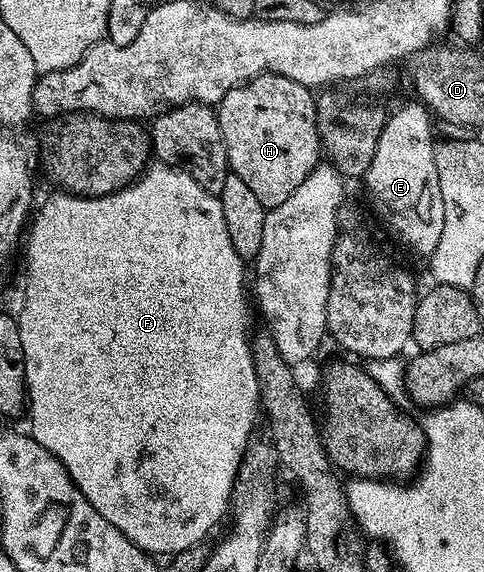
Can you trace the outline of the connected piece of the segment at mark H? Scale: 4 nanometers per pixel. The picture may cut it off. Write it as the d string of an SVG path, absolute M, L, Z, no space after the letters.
M262 73L251 81L232 87L232 91L228 91L228 95L218 102L216 112L231 174L244 179L245 185L267 210L284 203L284 199L288 199L288 195L292 195L292 191L296 191L296 187L300 187L300 183L304 183L304 179L308 179L311 171L320 164L318 102L311 86L296 83L296 79L288 79L284 75Z

